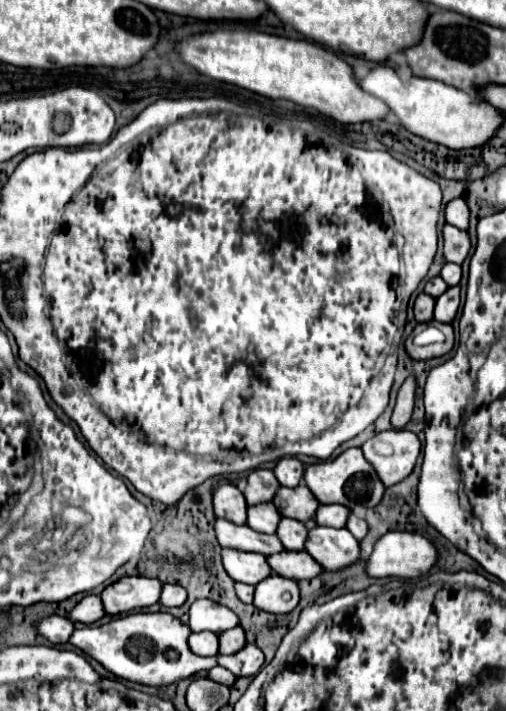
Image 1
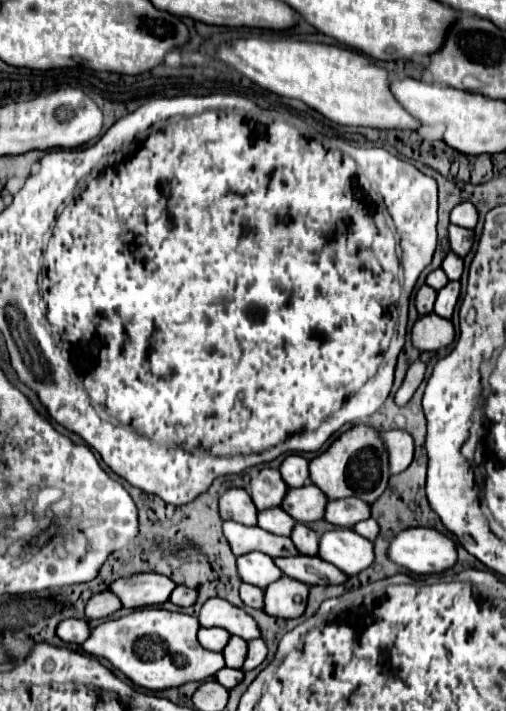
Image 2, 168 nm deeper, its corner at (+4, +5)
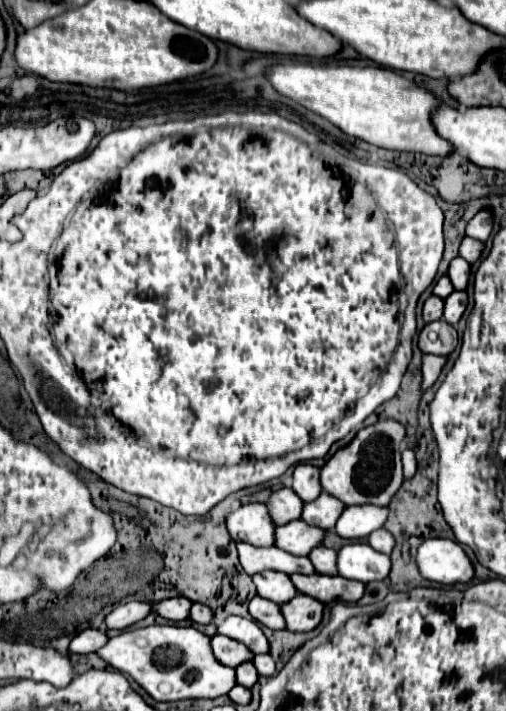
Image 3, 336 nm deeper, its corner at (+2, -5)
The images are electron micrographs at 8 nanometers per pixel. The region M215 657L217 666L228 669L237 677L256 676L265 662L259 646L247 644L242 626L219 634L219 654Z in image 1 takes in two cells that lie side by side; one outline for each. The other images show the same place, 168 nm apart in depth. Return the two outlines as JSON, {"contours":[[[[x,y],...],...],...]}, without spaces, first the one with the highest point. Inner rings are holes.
{"contours":[[[[242,626],[233,627],[219,634],[219,654],[233,655],[241,651],[247,644]]],[[[246,644],[238,653],[233,655],[216,654],[217,666],[228,669],[237,677],[256,676],[264,666],[264,653],[259,646]]]]}

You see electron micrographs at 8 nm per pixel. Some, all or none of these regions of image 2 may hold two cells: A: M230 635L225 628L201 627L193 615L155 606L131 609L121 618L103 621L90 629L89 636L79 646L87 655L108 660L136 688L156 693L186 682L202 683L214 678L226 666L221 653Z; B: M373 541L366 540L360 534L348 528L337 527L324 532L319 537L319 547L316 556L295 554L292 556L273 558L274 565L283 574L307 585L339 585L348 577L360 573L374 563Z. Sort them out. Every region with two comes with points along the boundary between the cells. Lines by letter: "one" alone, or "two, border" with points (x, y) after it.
A: two, border (201, 627), (196, 632), (197, 641), (206, 649), (220, 653)
B: two, border (317, 554), (320, 558), (335, 565), (348, 576)

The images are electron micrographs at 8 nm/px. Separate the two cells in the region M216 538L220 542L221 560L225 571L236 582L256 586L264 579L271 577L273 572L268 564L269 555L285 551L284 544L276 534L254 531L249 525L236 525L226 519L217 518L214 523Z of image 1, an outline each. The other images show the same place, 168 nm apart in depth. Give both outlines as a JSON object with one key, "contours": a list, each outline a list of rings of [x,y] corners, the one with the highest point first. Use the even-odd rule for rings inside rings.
{"contours":[[[[217,518],[214,523],[216,538],[220,546],[244,552],[269,555],[285,551],[284,544],[276,534],[266,534],[254,531],[249,525],[236,525],[226,519]]],[[[222,548],[221,560],[225,571],[236,582],[256,586],[273,574],[267,558],[260,553]]]]}

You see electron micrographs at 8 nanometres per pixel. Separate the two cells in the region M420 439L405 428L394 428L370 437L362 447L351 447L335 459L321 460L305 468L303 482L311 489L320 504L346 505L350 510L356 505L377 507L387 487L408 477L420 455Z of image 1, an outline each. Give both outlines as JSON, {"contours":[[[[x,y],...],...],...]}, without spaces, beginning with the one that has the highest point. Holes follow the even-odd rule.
{"contours":[[[[392,428],[370,437],[361,449],[387,488],[412,473],[421,453],[421,444],[412,431]]],[[[351,447],[335,459],[321,460],[315,465],[305,468],[303,482],[311,489],[320,504],[346,505],[350,510],[356,505],[364,505],[366,508],[377,507],[386,487],[378,478],[378,473],[372,464],[364,458],[361,447]]]]}

